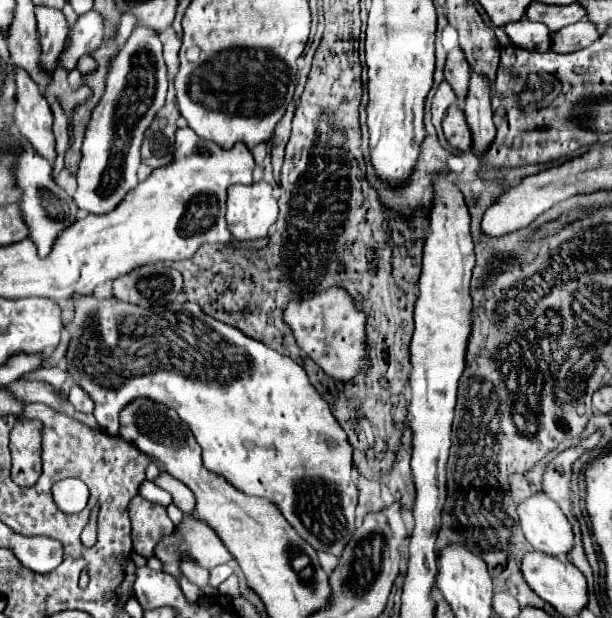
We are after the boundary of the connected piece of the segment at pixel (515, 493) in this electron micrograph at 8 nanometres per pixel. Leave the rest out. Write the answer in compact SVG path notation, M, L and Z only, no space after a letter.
M516 474L516 476L512 476L510 484L512 484L512 498L514 498L514 502L516 502L516 504L520 504L520 500L528 500L528 496L532 494L532 492L530 492L530 484L528 484L526 476Z

